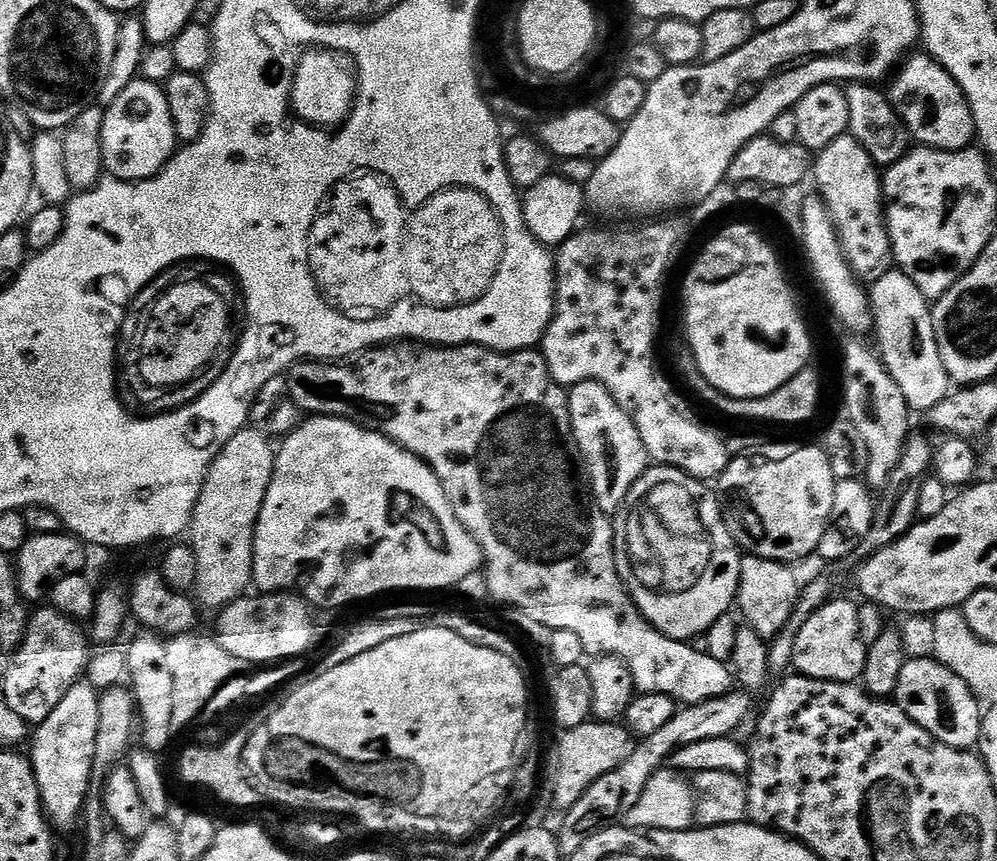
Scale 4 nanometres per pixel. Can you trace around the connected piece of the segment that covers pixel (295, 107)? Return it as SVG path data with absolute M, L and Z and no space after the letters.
M312 48L301 55L290 87L291 108L297 119L312 127L329 128L330 122L338 122L347 108L353 106L354 76L343 60L339 53L327 49Z

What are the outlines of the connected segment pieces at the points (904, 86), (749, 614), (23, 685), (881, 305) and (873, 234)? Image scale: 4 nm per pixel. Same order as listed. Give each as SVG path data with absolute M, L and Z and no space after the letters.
M912 54L899 65L900 73L892 84L890 96L893 101L912 100L912 124L920 128L925 145L959 152L969 147L977 135L976 119L958 82L937 60L927 54Z
M759 554L745 555L740 565L740 591L738 608L760 636L775 638L788 628L787 624L796 616L796 605L800 600L802 580L796 577L791 563L783 560L765 560Z
M53 606L40 608L31 613L24 639L10 656L12 658L4 672L4 684L2 684L2 691L6 694L7 704L11 706L12 710L17 711L23 723L39 724L46 720L67 694L71 684L89 669L92 662L87 652L90 640L87 633L79 628L81 627L73 619Z
M885 271L875 281L877 284L870 288L874 324L876 328L880 327L878 348L884 363L887 364L888 372L901 387L910 408L924 414L942 403L950 393L946 356L943 351L940 353L940 340L936 337L936 320L932 317L932 308L928 305L929 297L924 289L907 271L892 271Z
M849 134L834 138L830 146L819 149L817 156L820 157L814 160L814 176L816 172L819 193L836 223L845 257L857 273L875 277L876 268L887 269L893 259L881 169L871 154Z

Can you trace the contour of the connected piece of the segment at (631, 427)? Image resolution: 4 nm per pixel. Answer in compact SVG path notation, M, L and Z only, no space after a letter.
M584 380L580 384L571 385L568 392L568 409L572 415L574 443L586 465L595 495L627 501L638 478L650 467L647 446L632 415L617 402L608 387L597 380Z

